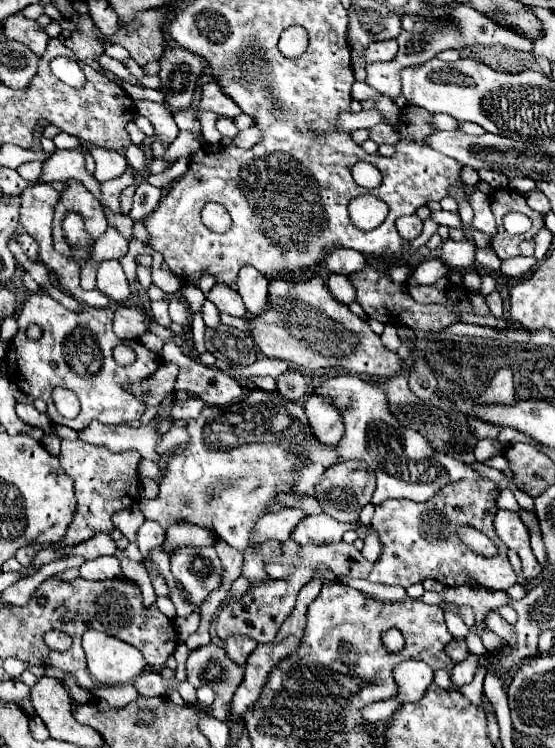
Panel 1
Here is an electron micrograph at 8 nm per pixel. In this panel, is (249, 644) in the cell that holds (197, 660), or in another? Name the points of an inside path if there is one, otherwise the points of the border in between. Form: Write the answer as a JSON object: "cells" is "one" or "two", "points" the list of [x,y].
{"cells":"two","points":[[225,646],[228,655],[236,663],[238,663],[238,665],[245,666]]}

